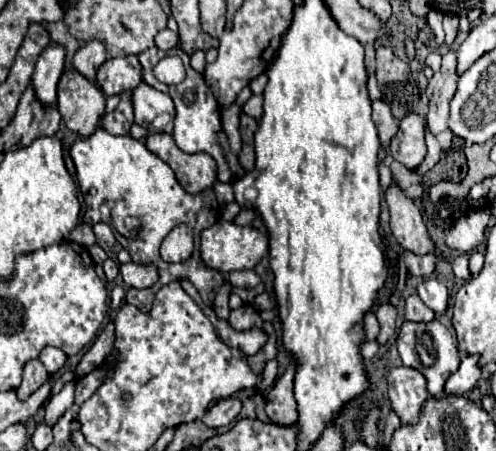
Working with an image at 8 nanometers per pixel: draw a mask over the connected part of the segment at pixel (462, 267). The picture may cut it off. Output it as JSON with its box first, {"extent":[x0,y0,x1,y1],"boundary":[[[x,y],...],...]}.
{"extent":[452,254,472,280],"boundary":[[[460,254],[452,260],[452,270],[454,270],[454,276],[456,278],[462,278],[462,280],[468,280],[472,278],[470,270],[468,270],[468,256],[466,254]]]}

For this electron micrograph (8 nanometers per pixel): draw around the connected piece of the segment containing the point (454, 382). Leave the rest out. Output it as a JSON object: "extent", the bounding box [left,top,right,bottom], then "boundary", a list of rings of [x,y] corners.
{"extent":[444,356,480,394],"boundary":[[[464,356],[460,362],[460,368],[448,378],[444,384],[444,394],[466,394],[470,392],[480,378],[480,366],[478,366],[478,356]]]}

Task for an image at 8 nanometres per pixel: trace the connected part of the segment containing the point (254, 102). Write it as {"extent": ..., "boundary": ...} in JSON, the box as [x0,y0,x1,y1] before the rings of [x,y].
{"extent":[242,94,264,120],"boundary":[[[260,94],[260,96],[252,96],[252,98],[244,104],[244,108],[242,108],[242,110],[244,110],[248,116],[252,116],[252,118],[260,120],[260,118],[262,118],[262,102],[264,102],[262,94]]]}

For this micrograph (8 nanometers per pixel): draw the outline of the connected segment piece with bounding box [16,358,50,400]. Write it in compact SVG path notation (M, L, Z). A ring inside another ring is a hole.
M28 360L22 372L22 384L16 388L16 394L20 400L26 400L32 392L36 392L46 380L48 380L48 372L44 368L44 364L40 360Z

